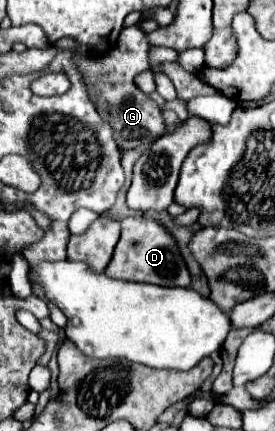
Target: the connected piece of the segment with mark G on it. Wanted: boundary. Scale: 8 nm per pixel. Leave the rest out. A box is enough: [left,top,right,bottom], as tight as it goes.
[78,24,166,152]

